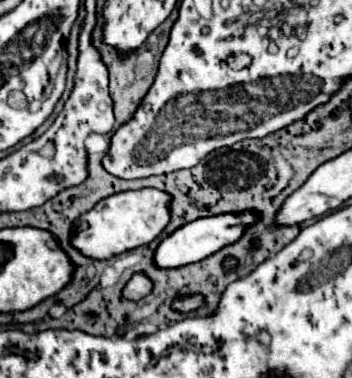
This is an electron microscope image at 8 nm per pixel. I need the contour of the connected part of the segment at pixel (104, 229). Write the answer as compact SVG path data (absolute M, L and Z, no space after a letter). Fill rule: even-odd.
M143 188L135 192L119 192L107 196L101 202L97 202L89 212L81 214L81 218L77 218L71 246L93 260L107 260L137 246L145 246L151 240L155 240L159 232L167 226L169 200L171 196L157 188Z

